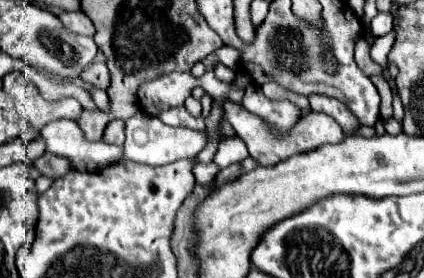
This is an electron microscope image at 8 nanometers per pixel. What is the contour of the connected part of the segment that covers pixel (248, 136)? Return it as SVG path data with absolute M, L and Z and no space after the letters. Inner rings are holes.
M224 101L220 107L222 107L222 119L234 127L234 131L240 139L244 139L250 155L260 165L276 165L296 153L304 153L308 149L316 149L320 145L336 143L336 141L344 139L344 131L340 129L340 125L322 111L310 111L306 115L302 115L300 121L288 131L288 135L278 135L272 125L268 125L266 121L260 121L258 115L252 115L248 109L244 109L242 105L238 105L234 101Z

